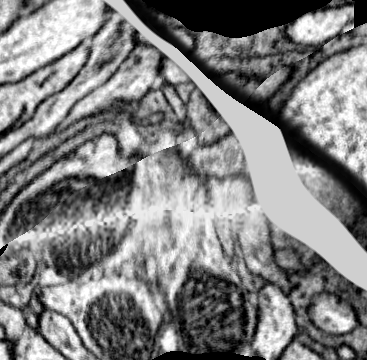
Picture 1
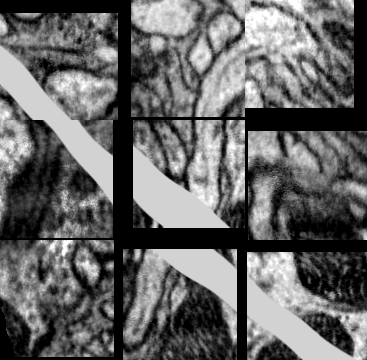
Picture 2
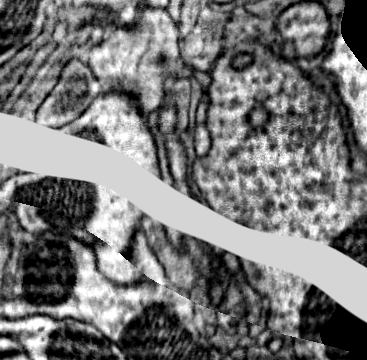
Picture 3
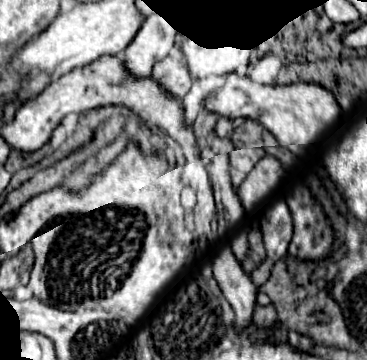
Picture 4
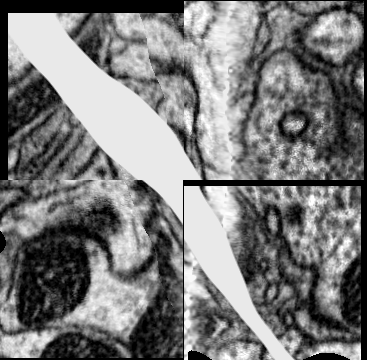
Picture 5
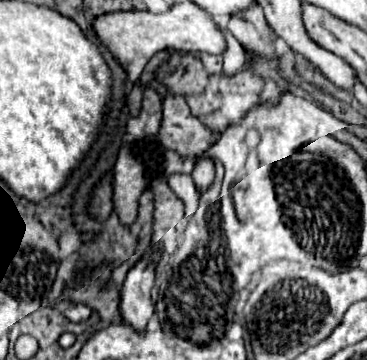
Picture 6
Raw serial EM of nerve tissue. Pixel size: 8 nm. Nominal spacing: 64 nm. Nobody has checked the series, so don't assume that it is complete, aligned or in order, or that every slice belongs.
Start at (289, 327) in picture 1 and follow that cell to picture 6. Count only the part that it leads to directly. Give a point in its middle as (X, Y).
(135, 309)

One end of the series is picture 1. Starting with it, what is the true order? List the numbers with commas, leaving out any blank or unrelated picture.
1, 6, 4, 2, 5, 3

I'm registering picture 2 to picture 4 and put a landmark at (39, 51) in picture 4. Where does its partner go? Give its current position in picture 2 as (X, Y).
(333, 7)

